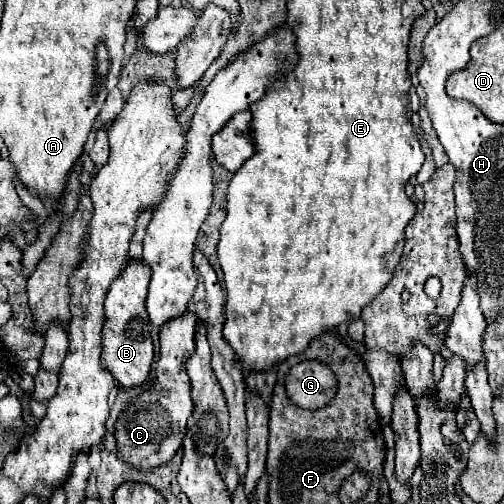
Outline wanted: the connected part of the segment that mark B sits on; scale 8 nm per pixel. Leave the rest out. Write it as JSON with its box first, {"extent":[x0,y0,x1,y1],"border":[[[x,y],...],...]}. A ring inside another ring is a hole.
{"extent":[101,261,153,389],"border":[[[129,261],[125,271],[111,285],[105,299],[105,325],[103,325],[103,353],[101,363],[113,375],[121,389],[133,389],[149,379],[153,363],[153,341],[149,333],[149,317],[145,311],[147,285],[151,269],[143,261]]]}

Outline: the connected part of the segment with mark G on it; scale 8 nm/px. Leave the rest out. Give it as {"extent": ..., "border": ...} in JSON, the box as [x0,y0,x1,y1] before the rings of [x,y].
{"extent":[285,361,337,409],"border":[[[303,361],[285,377],[289,399],[301,409],[321,409],[337,395],[337,377],[333,369],[321,361]]]}

